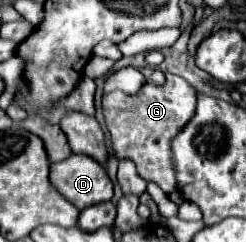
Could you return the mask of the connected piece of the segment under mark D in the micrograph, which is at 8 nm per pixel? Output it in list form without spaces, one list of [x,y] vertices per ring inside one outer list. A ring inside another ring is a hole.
[[[70,155],[64,161],[50,163],[50,183],[54,185],[56,191],[60,191],[62,197],[66,197],[80,211],[86,209],[86,207],[90,207],[90,205],[110,201],[112,193],[114,193],[114,187],[112,187],[112,181],[108,177],[106,169],[102,165],[98,165],[88,155]]]

